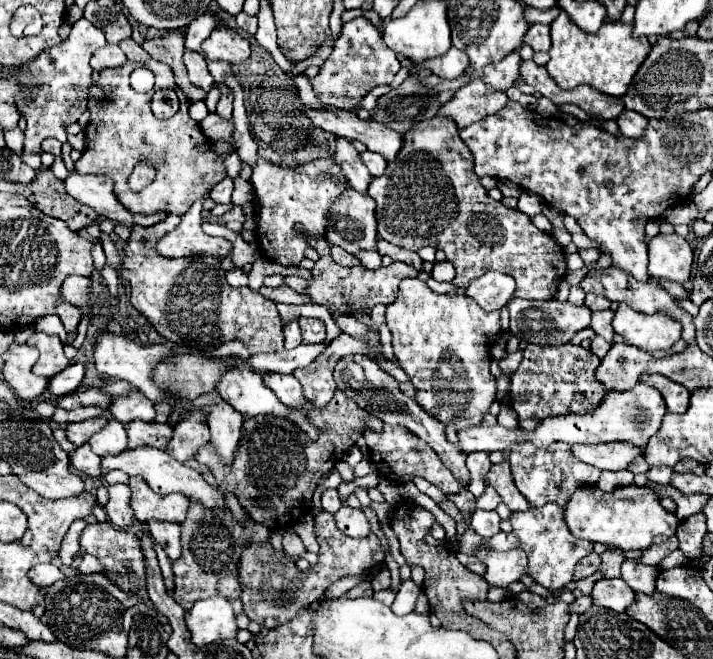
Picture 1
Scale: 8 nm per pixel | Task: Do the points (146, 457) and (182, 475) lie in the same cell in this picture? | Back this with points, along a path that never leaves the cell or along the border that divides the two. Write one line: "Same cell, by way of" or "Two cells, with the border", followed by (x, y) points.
Same cell, by way of (163, 471)

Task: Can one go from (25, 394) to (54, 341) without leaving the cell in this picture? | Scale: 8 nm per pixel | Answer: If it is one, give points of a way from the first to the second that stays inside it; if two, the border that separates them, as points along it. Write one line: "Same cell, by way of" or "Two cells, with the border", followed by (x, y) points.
Two cells, with the border (27, 343), (39, 350), (38, 361), (33, 367), (34, 374), (45, 376), (49, 379)

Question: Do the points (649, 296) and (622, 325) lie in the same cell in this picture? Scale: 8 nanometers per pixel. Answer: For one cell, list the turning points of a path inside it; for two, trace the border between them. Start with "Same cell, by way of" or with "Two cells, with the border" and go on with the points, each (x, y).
Two cells, with the border (620, 303), (626, 303), (636, 312), (642, 312), (642, 314), (650, 315), (657, 313), (657, 311), (665, 312), (669, 317), (681, 322), (681, 337)

